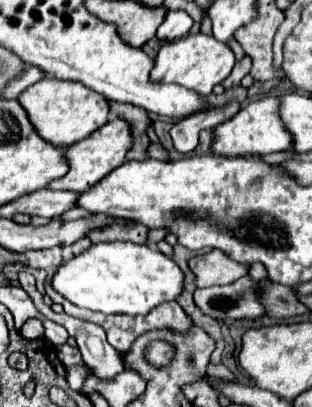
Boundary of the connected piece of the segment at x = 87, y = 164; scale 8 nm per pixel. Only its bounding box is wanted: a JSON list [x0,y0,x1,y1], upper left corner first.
[47,118,131,190]

